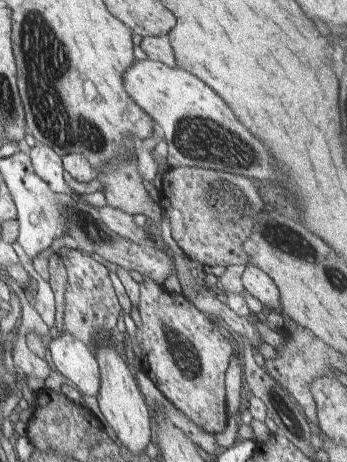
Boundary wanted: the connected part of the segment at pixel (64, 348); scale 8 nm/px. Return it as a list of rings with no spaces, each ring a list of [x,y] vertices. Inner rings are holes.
[[[70,333],[48,340],[48,359],[55,370],[76,384],[87,399],[96,398],[101,385],[101,372],[95,354],[86,343]]]

